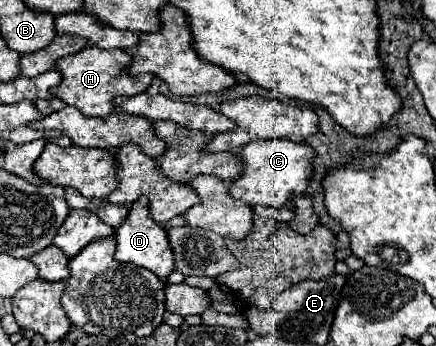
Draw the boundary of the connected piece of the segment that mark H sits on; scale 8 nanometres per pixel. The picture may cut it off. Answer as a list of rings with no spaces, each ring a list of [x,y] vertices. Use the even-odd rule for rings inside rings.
[[[87,46],[71,56],[57,60],[55,70],[61,72],[61,84],[51,90],[53,96],[69,106],[75,106],[85,116],[109,116],[113,112],[113,96],[135,96],[145,92],[153,80],[151,74],[129,76],[123,68],[131,62],[131,54],[125,50],[103,50]]]

